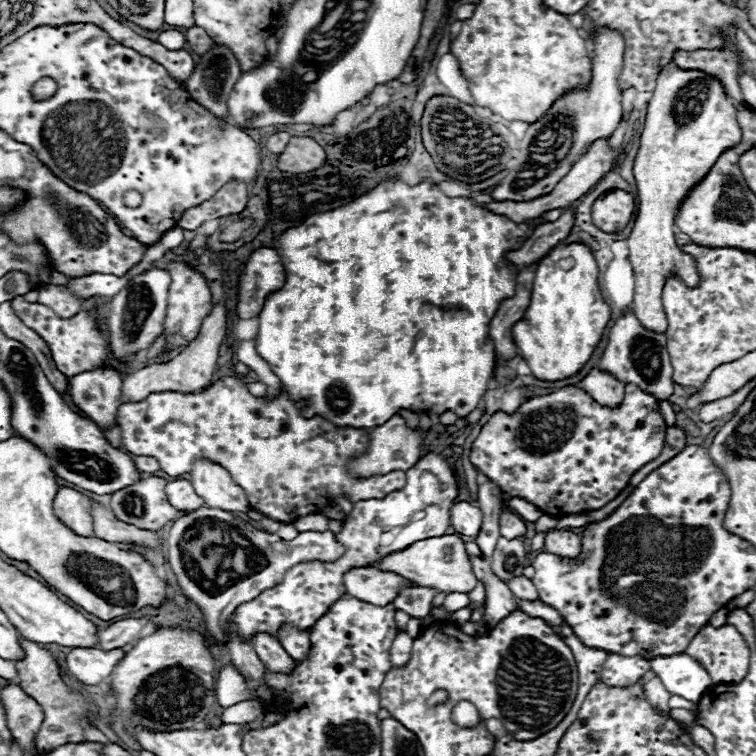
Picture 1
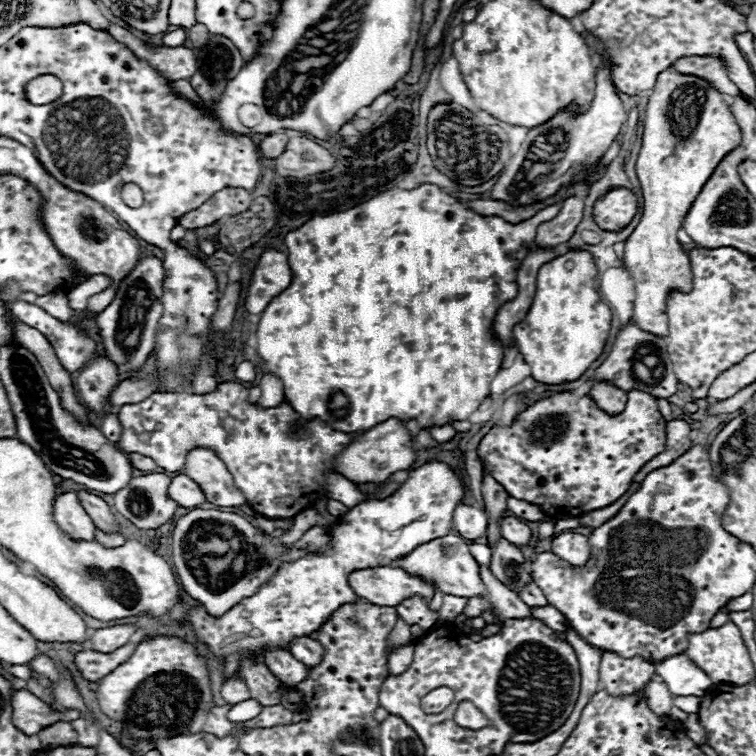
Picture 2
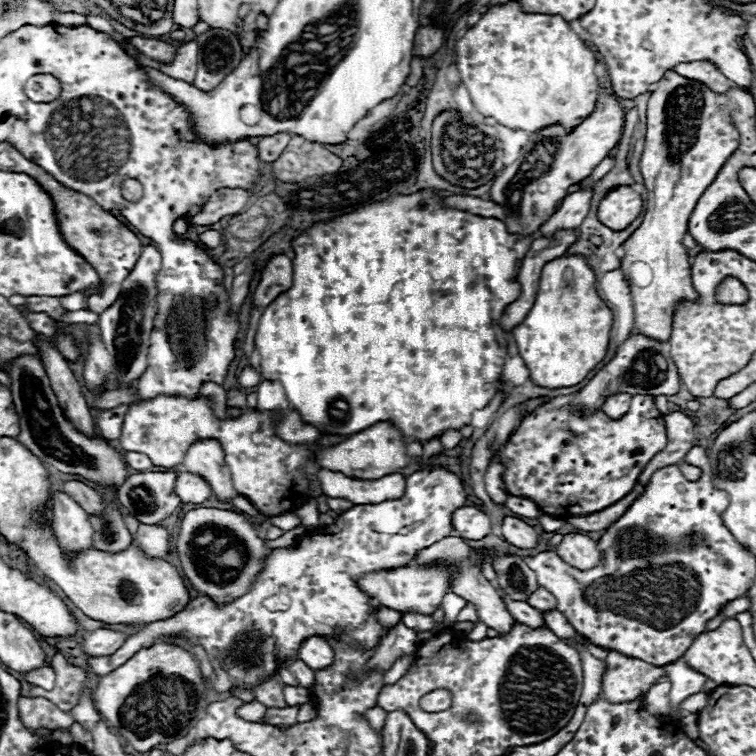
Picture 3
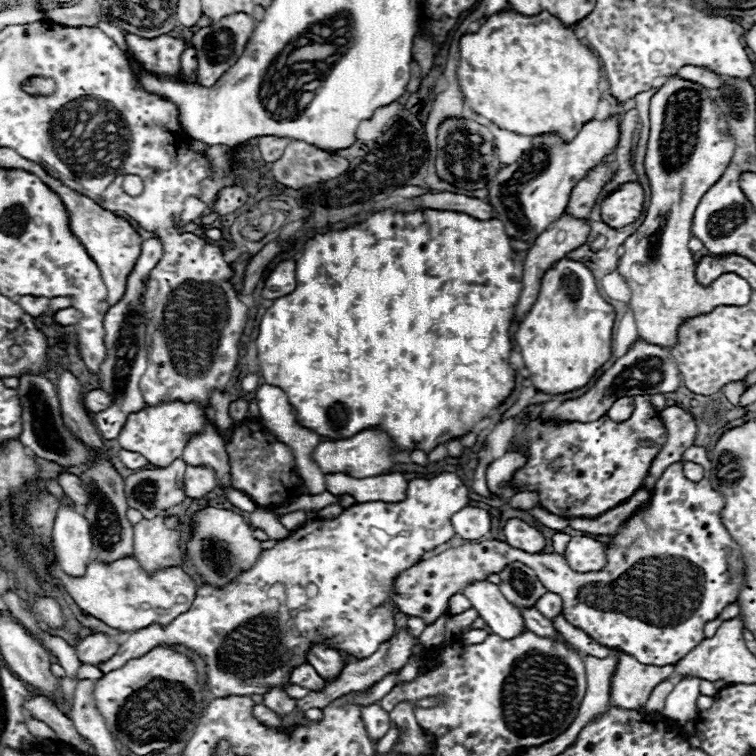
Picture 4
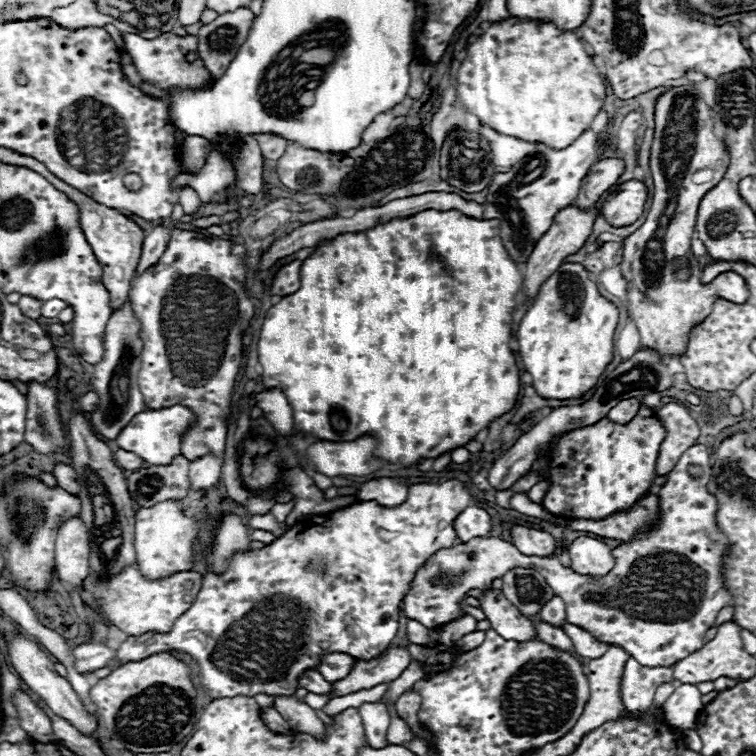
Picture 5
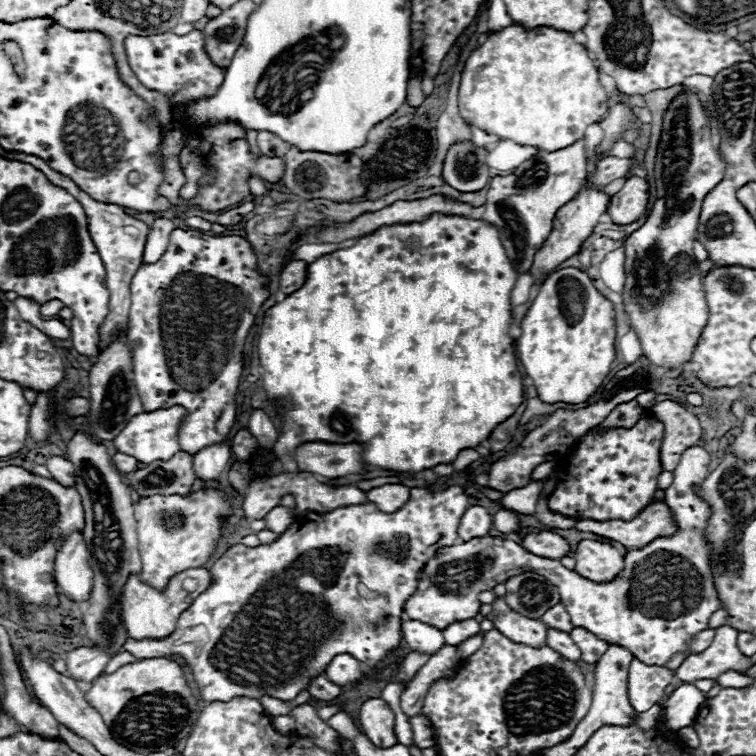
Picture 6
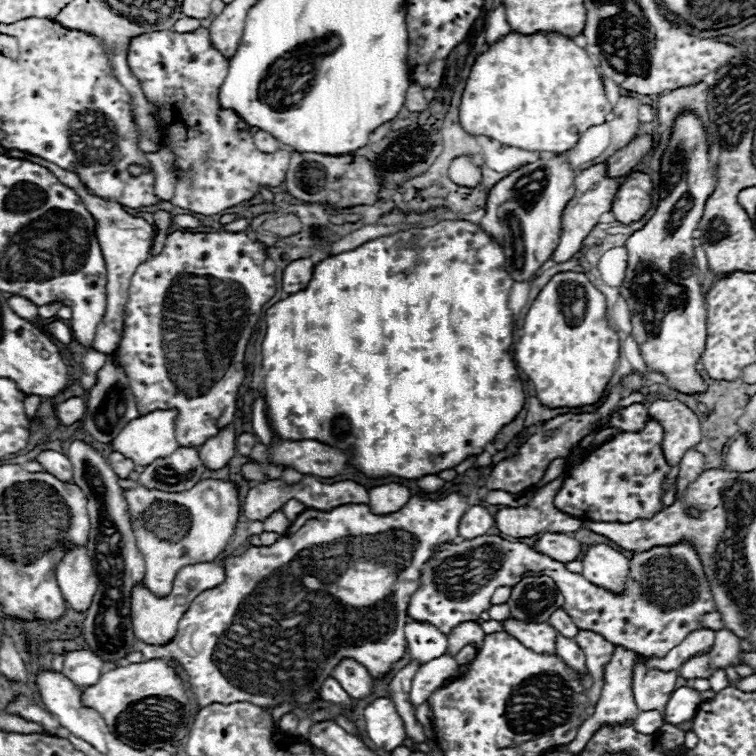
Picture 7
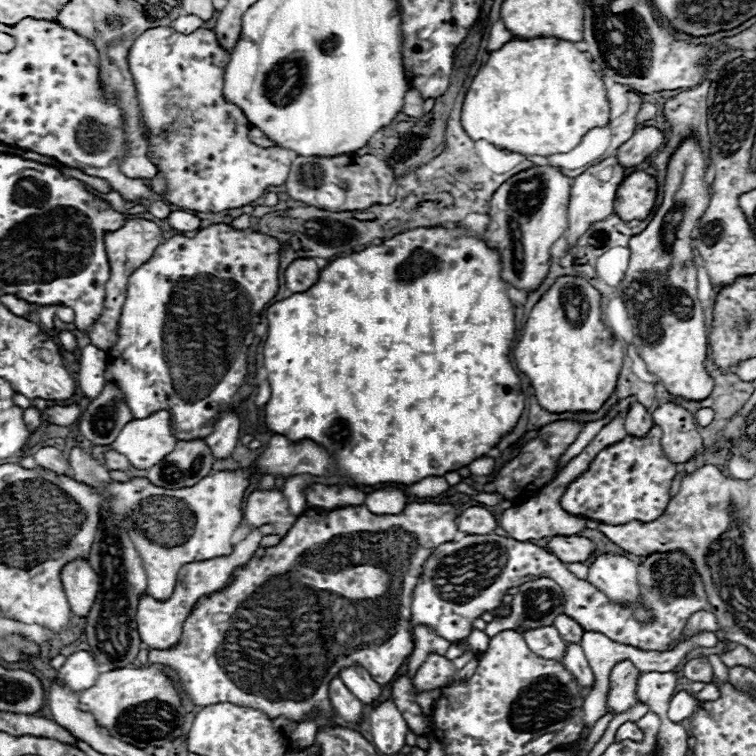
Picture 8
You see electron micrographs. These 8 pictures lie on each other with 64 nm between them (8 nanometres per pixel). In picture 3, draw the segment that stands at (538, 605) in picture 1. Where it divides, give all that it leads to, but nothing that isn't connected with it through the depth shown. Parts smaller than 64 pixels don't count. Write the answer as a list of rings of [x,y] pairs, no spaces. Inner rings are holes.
[[[548,610],[548,612],[542,612],[542,618],[544,618],[544,624],[558,636],[558,638],[574,638],[580,634],[576,634],[576,630],[570,626],[570,622],[564,618],[564,614],[560,614],[558,610]]]

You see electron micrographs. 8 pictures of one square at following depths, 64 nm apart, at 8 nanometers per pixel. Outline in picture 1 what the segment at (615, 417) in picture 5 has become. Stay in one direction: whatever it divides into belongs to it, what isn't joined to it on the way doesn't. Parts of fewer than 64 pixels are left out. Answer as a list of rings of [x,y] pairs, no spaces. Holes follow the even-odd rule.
[[[594,366],[580,384],[592,398],[596,398],[596,402],[606,406],[618,406],[624,398],[624,384],[616,376],[598,370],[598,366]]]

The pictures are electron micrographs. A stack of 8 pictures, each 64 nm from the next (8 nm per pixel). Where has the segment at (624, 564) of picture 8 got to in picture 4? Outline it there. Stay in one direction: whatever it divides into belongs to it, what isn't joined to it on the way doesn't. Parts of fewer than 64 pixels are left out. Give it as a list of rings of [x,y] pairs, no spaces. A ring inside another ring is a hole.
[[[572,536],[566,546],[564,558],[576,572],[594,572],[604,568],[606,564],[604,546],[590,536]]]

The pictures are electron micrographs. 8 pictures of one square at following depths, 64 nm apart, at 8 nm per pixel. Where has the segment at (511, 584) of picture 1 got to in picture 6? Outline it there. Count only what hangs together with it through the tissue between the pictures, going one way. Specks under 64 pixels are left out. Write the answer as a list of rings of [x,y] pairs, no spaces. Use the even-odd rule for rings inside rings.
[[[558,602],[556,606],[548,608],[546,614],[542,616],[542,622],[550,628],[556,628],[556,630],[564,630],[564,632],[570,632],[572,630],[572,622],[570,622],[570,616],[564,608],[562,602]]]

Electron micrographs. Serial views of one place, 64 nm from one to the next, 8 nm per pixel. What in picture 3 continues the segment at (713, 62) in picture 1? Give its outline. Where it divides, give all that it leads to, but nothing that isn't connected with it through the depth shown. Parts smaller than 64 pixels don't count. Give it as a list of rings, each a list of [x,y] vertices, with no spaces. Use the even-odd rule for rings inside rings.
[[[700,60],[700,62],[680,62],[674,66],[674,70],[684,76],[684,78],[692,78],[692,80],[700,80],[704,82],[712,92],[724,94],[732,88],[732,82],[708,60]]]

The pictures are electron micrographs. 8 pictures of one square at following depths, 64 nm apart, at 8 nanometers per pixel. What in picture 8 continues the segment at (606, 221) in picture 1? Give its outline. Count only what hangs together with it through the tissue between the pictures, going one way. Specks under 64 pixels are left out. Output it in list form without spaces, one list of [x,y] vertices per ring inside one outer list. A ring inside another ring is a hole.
[[[636,170],[624,178],[624,182],[616,190],[614,198],[614,212],[624,222],[638,219],[644,220],[656,200],[656,178]]]

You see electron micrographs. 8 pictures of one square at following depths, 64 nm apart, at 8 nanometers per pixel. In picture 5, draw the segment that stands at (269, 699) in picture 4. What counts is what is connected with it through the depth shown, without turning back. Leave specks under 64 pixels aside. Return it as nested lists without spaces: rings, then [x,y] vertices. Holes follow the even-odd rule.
[[[274,696],[274,710],[280,712],[280,716],[298,732],[308,732],[314,736],[324,734],[324,724],[316,718],[314,710],[296,700],[296,696]]]

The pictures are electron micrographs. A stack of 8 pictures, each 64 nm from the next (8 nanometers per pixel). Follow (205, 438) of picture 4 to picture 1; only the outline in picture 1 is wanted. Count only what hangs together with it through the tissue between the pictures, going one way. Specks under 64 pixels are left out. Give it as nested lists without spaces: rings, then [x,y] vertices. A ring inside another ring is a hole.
[[[198,460],[190,474],[190,482],[206,506],[222,508],[222,510],[228,510],[234,514],[252,510],[244,490],[240,486],[236,486],[232,482],[228,470],[224,470],[218,464]]]

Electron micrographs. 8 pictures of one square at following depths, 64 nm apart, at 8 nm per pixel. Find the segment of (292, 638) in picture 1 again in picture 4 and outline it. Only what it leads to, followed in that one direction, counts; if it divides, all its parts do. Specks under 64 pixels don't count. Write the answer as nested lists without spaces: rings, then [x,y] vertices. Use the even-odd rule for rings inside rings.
[[[314,642],[308,650],[308,656],[306,656],[308,664],[322,676],[322,678],[334,678],[340,674],[342,670],[342,656],[338,650],[332,650],[324,644],[318,644]]]

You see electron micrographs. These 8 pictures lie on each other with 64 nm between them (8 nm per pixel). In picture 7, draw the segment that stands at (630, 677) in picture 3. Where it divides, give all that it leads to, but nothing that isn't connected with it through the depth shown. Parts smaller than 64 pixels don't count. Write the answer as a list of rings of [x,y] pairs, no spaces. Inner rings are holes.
[[[634,664],[634,674],[632,674],[632,696],[638,706],[638,710],[660,710],[664,714],[664,706],[676,686],[678,672],[662,672],[658,668],[648,668],[644,664]]]

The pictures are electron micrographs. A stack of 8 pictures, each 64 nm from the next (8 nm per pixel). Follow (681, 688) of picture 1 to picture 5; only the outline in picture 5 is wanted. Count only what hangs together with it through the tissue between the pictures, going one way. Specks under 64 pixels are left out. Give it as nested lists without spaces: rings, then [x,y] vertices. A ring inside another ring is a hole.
[[[680,684],[670,698],[662,704],[662,714],[670,726],[676,728],[696,728],[696,718],[702,706],[702,694],[696,684]]]

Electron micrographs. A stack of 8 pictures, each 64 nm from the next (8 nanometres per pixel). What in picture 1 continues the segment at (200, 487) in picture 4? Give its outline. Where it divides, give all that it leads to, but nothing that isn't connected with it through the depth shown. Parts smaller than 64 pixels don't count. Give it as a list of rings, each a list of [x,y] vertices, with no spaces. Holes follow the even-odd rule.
[[[176,478],[168,482],[164,492],[170,506],[176,508],[178,512],[192,512],[204,504],[204,500],[194,492],[194,486],[184,478]]]

